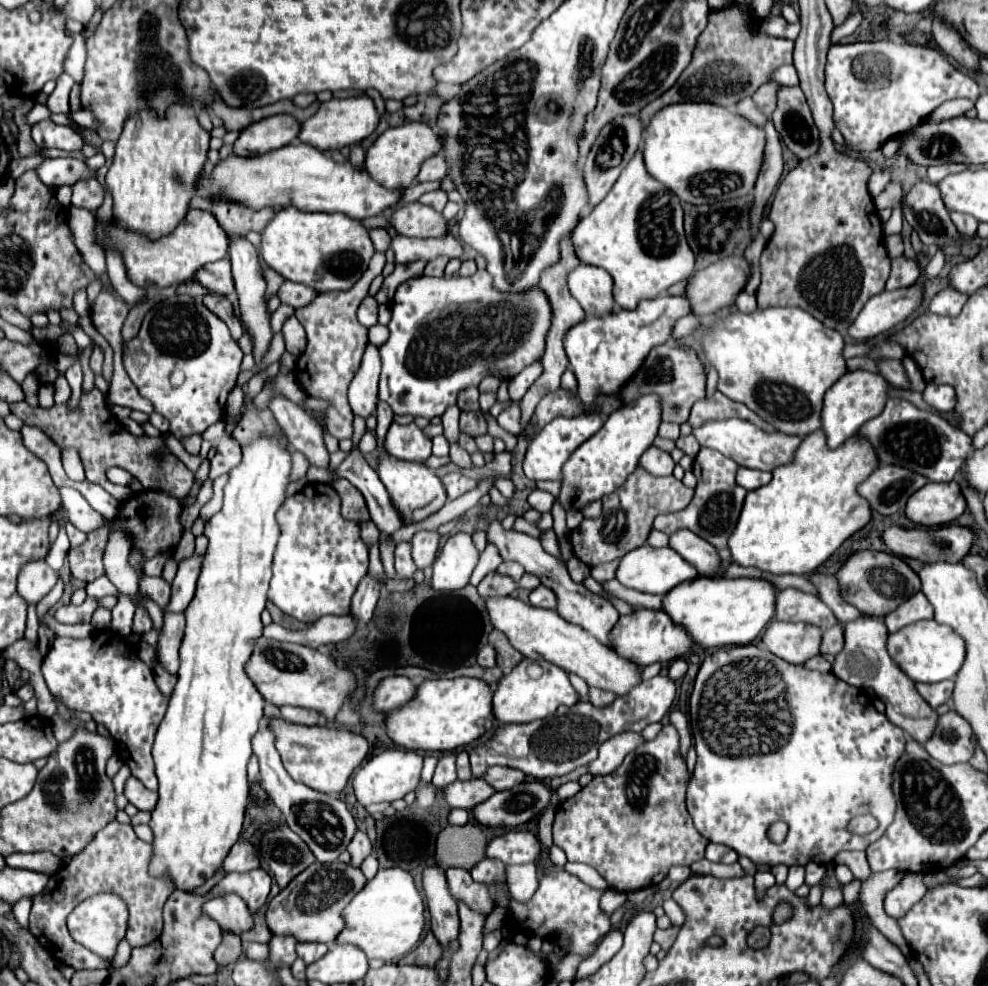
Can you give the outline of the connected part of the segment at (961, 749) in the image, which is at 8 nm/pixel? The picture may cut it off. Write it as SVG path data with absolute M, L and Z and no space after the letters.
M948 711L938 717L938 725L932 737L924 743L930 757L944 765L966 763L972 757L972 727L956 711Z

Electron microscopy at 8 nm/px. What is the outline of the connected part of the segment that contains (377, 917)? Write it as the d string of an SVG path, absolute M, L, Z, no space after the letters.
M398 867L380 869L374 879L366 883L362 893L358 893L346 907L346 929L336 941L358 945L368 955L368 959L400 959L416 949L416 945L422 941L426 925L424 909L426 901L422 899L422 893L408 871Z

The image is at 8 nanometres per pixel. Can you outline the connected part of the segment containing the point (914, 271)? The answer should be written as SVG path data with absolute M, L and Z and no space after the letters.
M906 257L892 259L892 273L890 273L890 279L886 283L886 291L914 285L918 275L920 275L920 267L912 259L906 259Z

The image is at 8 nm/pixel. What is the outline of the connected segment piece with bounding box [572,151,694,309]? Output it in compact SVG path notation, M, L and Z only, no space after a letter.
M640 151L620 173L606 199L576 225L572 243L582 263L602 267L612 275L612 297L622 309L634 309L638 301L658 297L694 273L694 253L684 237L680 199L646 173Z

